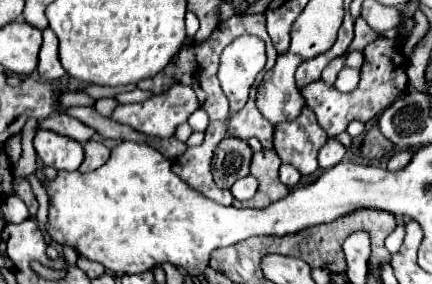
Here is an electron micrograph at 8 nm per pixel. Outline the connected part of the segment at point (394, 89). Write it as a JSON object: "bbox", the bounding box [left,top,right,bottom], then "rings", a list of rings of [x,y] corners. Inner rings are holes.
{"bbox":[302,39,408,135],"rings":[[[376,39],[372,41],[372,45],[368,45],[364,49],[364,65],[362,65],[362,77],[360,77],[360,85],[352,91],[352,93],[340,93],[333,86],[329,87],[324,81],[316,81],[310,87],[302,89],[302,95],[306,97],[306,101],[310,101],[310,107],[318,107],[318,123],[320,127],[330,135],[338,135],[346,129],[346,125],[350,121],[370,121],[376,115],[380,115],[388,105],[392,105],[392,101],[396,101],[400,97],[400,93],[404,93],[408,77],[406,77],[406,63],[408,59],[402,55],[400,51],[400,43],[398,39]],[[394,59],[402,59],[402,75],[398,73],[398,65],[394,63]]]}

